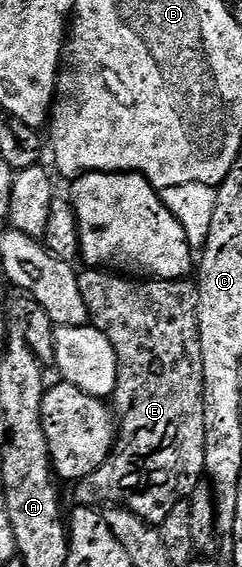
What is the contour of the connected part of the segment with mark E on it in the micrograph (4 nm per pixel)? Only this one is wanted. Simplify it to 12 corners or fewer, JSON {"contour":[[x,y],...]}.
{"contour":[[81,270],[115,342],[86,481],[153,525],[206,475],[199,286]]}

